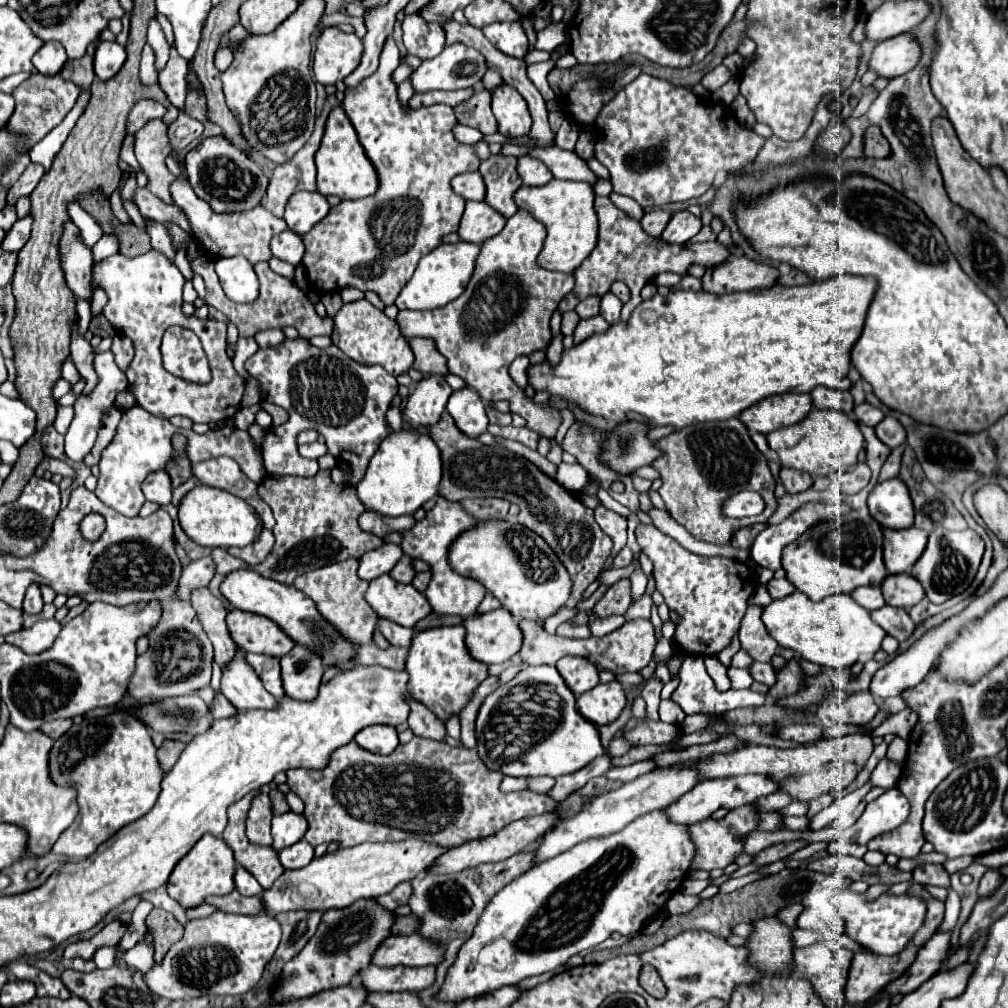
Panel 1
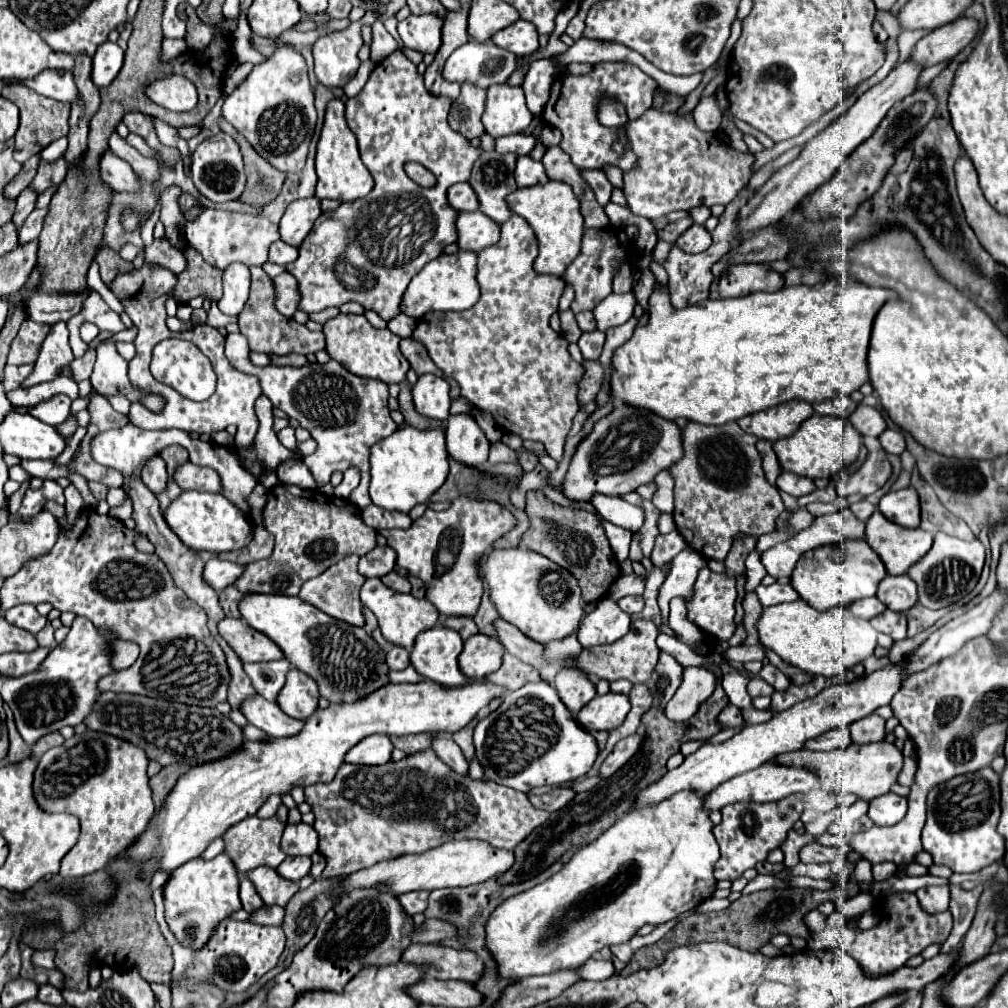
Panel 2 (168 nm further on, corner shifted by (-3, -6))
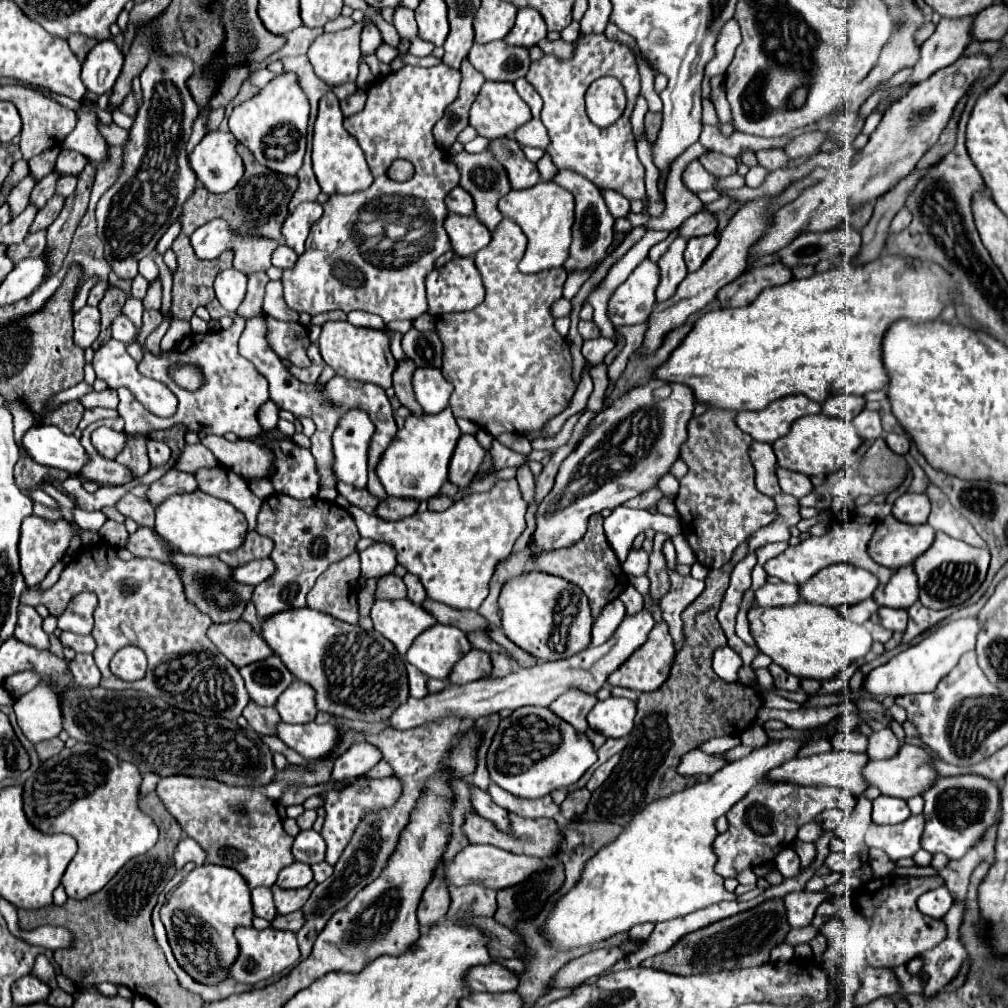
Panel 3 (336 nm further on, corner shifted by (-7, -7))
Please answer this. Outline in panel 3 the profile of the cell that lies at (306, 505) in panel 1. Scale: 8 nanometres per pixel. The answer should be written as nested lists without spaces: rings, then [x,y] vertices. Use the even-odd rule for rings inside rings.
[[[285,494],[269,496],[257,518],[257,532],[269,536],[275,542],[271,560],[275,562],[275,572],[253,590],[253,604],[257,608],[259,620],[289,608],[303,608],[305,596],[313,588],[315,580],[341,558],[357,552],[359,532],[349,516],[349,512],[335,502],[321,498],[297,500]]]

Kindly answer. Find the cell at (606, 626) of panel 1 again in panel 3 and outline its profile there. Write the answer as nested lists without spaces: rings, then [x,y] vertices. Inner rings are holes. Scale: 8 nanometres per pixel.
[[[619,598],[613,600],[613,602],[609,602],[607,608],[593,622],[591,646],[605,644],[615,634],[615,630],[623,622],[623,618],[625,618],[625,606],[623,606],[623,602]]]

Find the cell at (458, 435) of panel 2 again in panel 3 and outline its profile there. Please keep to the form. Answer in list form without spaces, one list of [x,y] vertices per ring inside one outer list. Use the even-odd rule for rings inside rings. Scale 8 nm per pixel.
[[[463,434],[455,446],[453,460],[449,464],[449,474],[451,474],[449,480],[459,488],[465,488],[479,472],[485,456],[487,456],[487,450],[479,444],[477,436]]]

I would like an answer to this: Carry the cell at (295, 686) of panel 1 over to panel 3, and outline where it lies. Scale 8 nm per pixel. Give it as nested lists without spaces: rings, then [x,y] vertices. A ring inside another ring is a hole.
[[[295,680],[277,700],[275,704],[283,722],[289,724],[307,724],[317,714],[315,692],[309,684]]]

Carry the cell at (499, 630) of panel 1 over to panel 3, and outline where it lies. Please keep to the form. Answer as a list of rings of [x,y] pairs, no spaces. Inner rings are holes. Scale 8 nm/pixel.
[[[471,648],[453,668],[453,676],[449,676],[449,682],[453,684],[467,684],[469,680],[479,680],[491,674],[491,656],[485,650]]]

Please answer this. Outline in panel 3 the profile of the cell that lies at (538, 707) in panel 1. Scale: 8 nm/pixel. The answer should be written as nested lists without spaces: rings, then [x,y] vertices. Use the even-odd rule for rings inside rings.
[[[521,706],[499,722],[487,752],[491,780],[521,798],[541,798],[551,790],[575,784],[597,762],[597,752],[585,734],[541,706]]]

